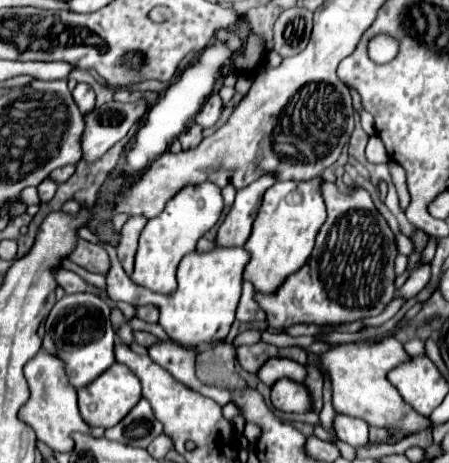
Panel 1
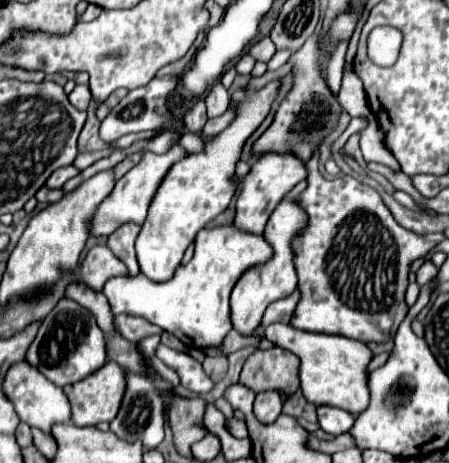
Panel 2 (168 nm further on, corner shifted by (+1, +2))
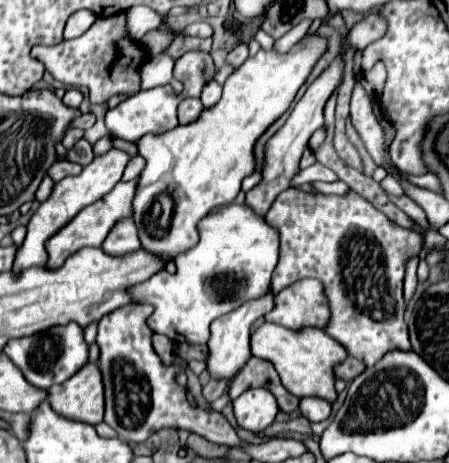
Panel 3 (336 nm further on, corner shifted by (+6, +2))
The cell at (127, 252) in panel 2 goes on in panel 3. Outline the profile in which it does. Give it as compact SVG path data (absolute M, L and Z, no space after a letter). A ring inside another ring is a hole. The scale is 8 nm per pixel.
M120 219L112 227L108 237L104 239L102 249L108 255L114 255L114 257L122 257L122 255L138 251L140 249L140 241L138 241L138 233L136 233L134 221L132 219Z

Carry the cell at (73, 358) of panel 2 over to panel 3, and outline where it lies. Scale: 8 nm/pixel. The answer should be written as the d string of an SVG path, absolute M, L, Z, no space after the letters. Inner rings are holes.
M74 321L68 325L50 327L30 337L12 339L4 347L4 353L22 371L22 375L40 389L50 389L54 383L64 383L88 363L88 343L84 341L84 329Z

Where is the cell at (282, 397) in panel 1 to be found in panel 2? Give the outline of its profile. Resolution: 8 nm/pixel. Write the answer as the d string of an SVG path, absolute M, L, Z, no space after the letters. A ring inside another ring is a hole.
M261 391L255 397L253 413L255 413L255 417L261 423L269 425L269 423L273 423L281 415L281 407L283 407L281 393L277 393L277 391Z

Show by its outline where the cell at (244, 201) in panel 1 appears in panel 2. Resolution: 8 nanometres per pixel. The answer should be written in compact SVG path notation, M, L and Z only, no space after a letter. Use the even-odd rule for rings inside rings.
M263 153L255 159L249 175L241 181L241 193L237 199L235 225L249 233L263 233L267 217L273 213L273 207L281 203L285 193L289 193L297 183L307 179L307 165L293 157L293 153Z

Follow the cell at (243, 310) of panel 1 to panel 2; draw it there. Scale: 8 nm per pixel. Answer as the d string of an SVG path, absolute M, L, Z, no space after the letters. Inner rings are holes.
M295 289L289 297L285 297L285 299L281 299L281 301L275 301L273 305L269 305L267 311L265 311L265 315L263 315L261 325L267 327L267 325L271 325L271 323L275 323L275 321L279 321L279 323L289 323L291 317L293 317L293 313L295 313L299 295L301 295L299 289Z

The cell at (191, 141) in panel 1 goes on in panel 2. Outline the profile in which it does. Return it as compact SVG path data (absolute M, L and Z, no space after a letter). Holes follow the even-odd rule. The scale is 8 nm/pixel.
M203 99L195 101L195 105L185 113L183 121L185 121L185 127L187 127L191 133L201 133L203 125L205 125L205 121L207 121L205 101L203 101Z

